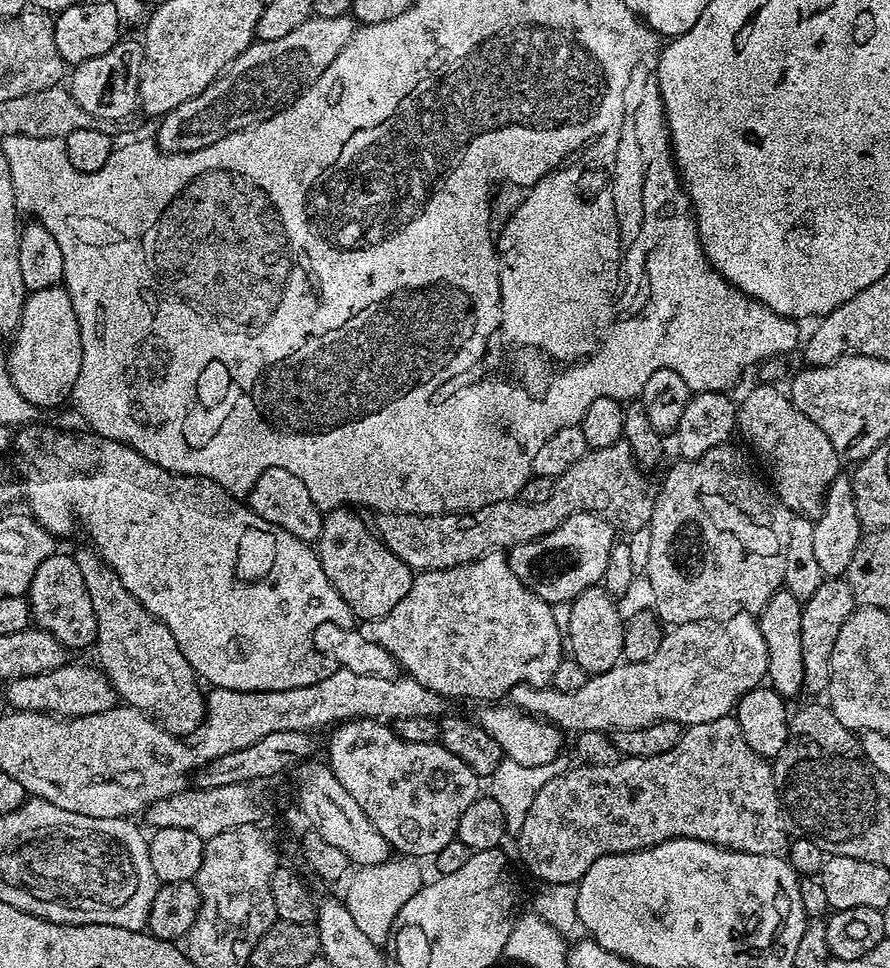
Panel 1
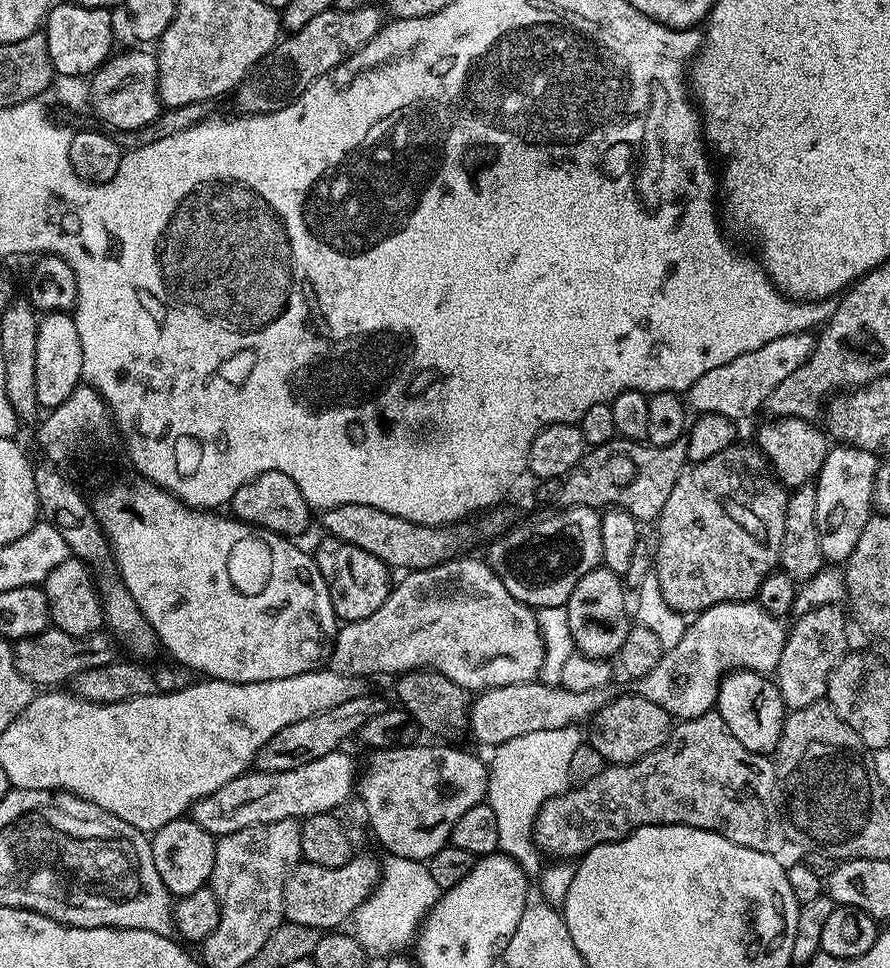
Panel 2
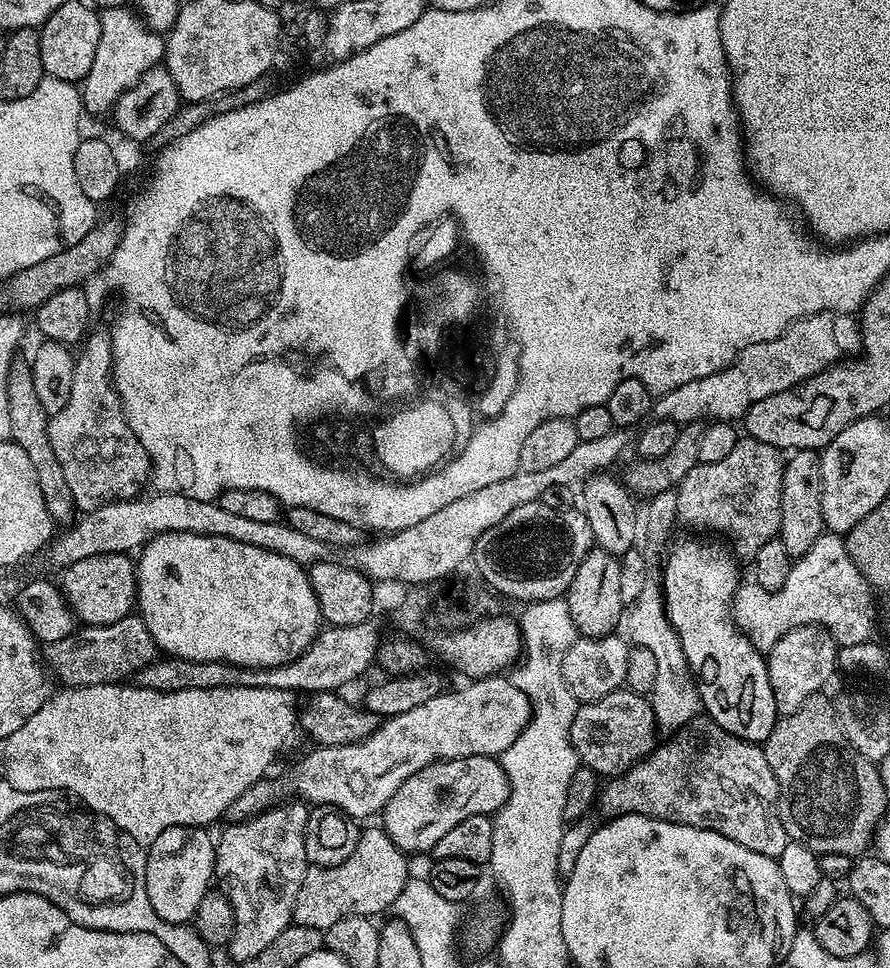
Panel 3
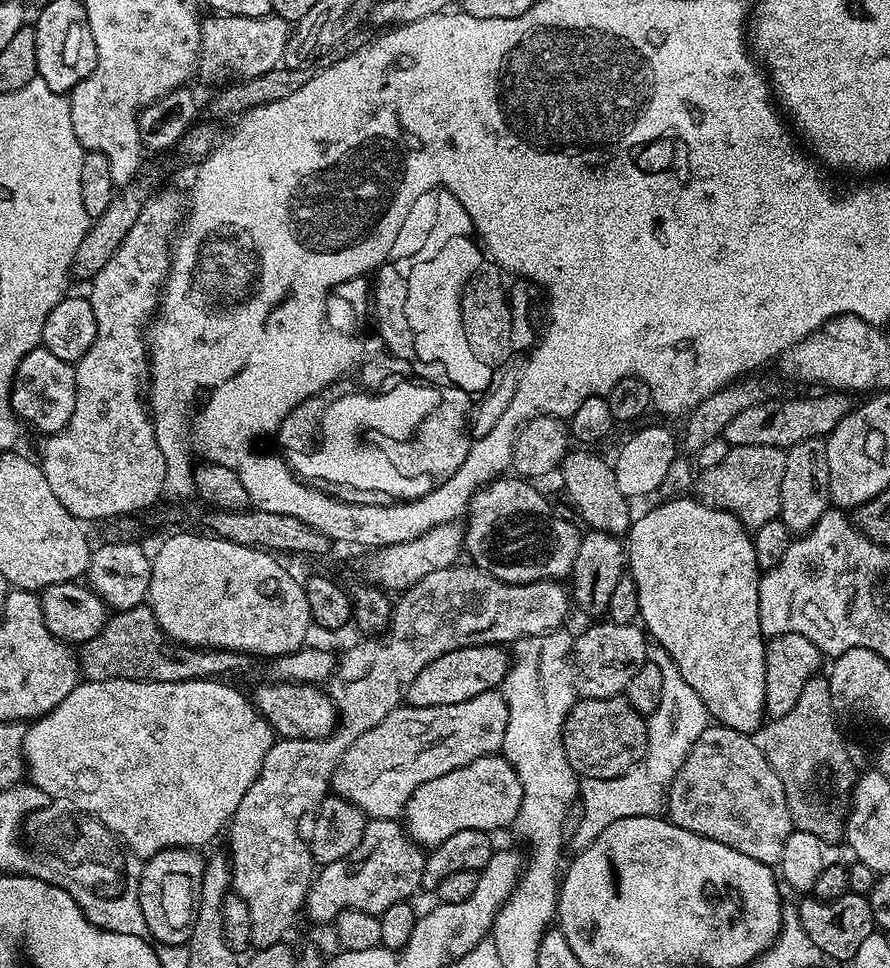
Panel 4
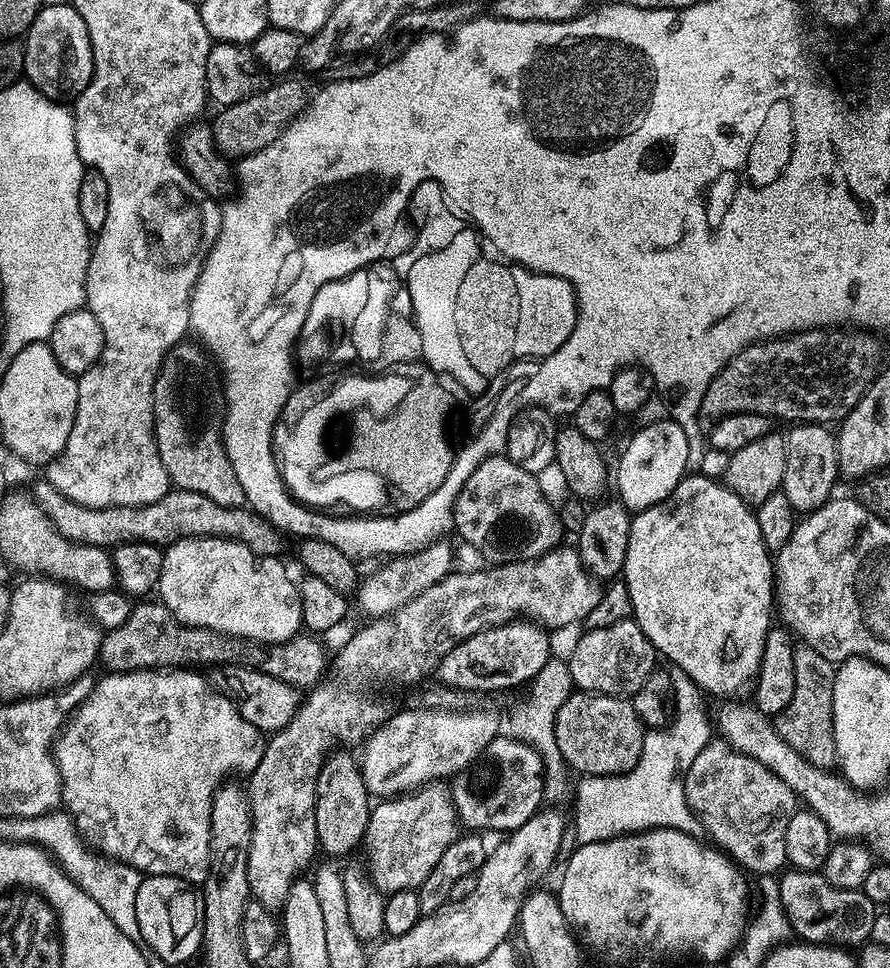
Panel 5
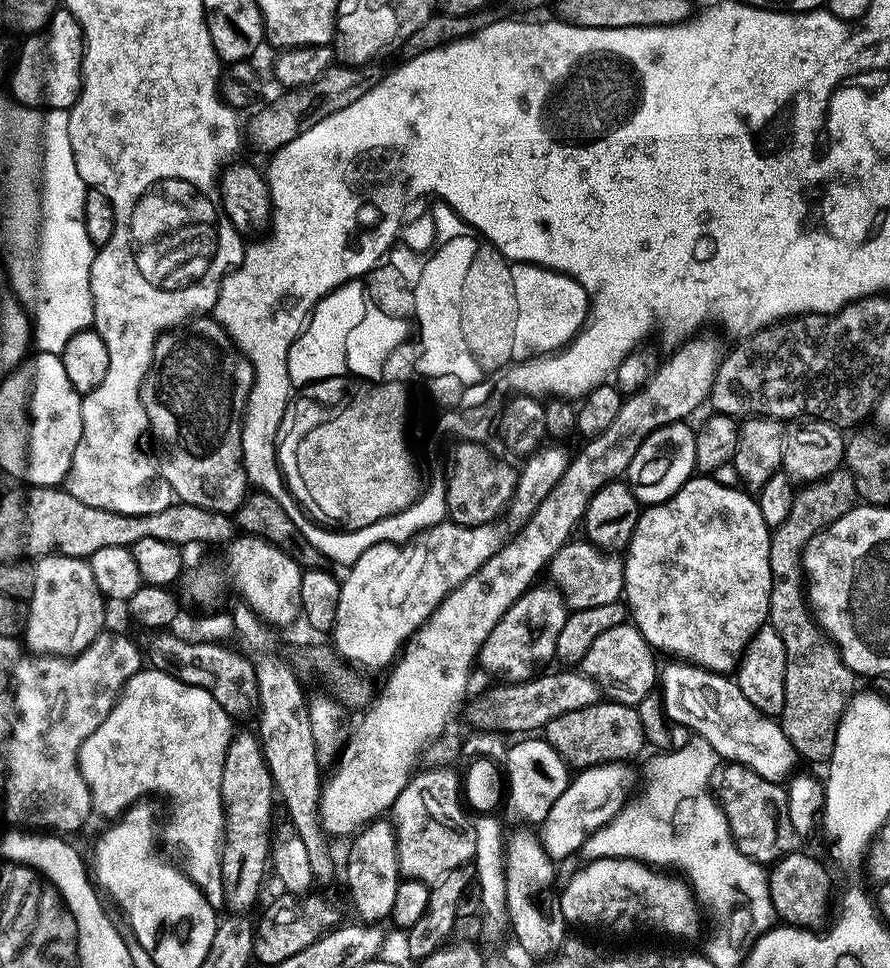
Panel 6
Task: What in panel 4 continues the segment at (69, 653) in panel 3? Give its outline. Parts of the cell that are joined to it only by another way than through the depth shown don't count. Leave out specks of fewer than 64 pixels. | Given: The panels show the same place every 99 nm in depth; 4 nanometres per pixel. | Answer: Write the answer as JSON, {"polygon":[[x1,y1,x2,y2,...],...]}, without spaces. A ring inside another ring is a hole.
{"polygon":[[147,603,116,612,102,631,79,645,78,659,84,680,153,680,188,682,222,678,226,672,240,672,254,663,247,652,225,648,191,648,177,644,158,626]]}

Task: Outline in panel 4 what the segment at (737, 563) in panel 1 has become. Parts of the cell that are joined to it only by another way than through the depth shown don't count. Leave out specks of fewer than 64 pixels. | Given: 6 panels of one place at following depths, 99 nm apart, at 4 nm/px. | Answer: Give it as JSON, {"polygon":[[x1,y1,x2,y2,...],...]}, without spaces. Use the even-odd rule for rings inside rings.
{"polygon":[[732,446,726,458,718,466,703,469,694,480,694,492,705,504,726,510,741,520,744,527,754,530,762,522,770,522,780,515,780,495,782,494,782,473,786,471,785,449,774,446]]}

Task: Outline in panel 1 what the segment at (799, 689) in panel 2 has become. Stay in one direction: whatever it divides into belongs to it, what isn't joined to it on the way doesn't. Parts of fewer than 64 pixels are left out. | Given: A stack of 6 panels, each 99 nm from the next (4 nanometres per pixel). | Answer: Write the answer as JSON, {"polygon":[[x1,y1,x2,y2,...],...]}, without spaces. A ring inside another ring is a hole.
{"polygon":[[825,578,822,586,810,594,808,600,803,601,802,610,802,670,804,671,803,691,827,693,830,682,830,658,834,654,834,642,838,642,838,630,842,630,842,622,850,618,850,614,858,607,851,586,844,578]]}

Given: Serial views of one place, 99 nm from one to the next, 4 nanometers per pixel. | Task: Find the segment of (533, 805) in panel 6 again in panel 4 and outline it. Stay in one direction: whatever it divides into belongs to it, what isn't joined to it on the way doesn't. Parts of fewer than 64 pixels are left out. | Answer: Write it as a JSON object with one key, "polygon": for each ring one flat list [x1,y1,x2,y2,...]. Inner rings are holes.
{"polygon":[[493,754,474,758,474,762,458,770,450,770,450,774,430,778,430,782,418,786,406,802,402,823,417,844,431,850,446,842,450,834,458,834,458,830,496,834,499,828,511,829,521,806,522,782,518,782,514,766,504,755]]}

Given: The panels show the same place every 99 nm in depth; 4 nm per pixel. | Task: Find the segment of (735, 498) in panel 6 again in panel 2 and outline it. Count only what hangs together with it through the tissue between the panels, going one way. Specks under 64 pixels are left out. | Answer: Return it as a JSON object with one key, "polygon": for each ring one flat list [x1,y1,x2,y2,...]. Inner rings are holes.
{"polygon":[[743,670,729,672,720,682,715,711,746,750,754,750,763,756,775,753,782,738,786,709,778,686,767,675]]}

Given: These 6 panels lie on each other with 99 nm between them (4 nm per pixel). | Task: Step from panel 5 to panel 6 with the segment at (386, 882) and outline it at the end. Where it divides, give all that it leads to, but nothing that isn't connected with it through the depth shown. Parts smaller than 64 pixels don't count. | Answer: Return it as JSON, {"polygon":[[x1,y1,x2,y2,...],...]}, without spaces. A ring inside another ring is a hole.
{"polygon":[[432,766,429,772,417,771,408,785,398,794,390,809,390,820,396,830,396,854,401,877,417,880,429,886,437,884,450,870,469,863,474,857,474,830,462,803,462,780,448,766]]}

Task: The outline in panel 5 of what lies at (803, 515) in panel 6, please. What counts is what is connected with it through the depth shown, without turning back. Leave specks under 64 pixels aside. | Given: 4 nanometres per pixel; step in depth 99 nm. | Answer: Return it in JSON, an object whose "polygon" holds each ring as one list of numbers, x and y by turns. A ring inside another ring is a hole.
{"polygon":[[801,643,794,654,794,698,790,706,775,717,776,733,787,744,818,768,831,769,837,763,834,742,834,684,836,668,831,660,822,658,818,650]]}

